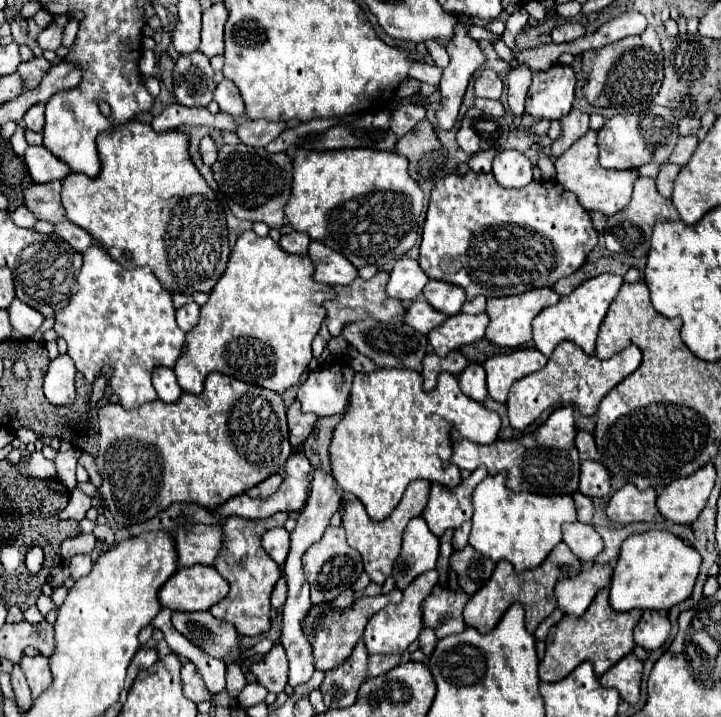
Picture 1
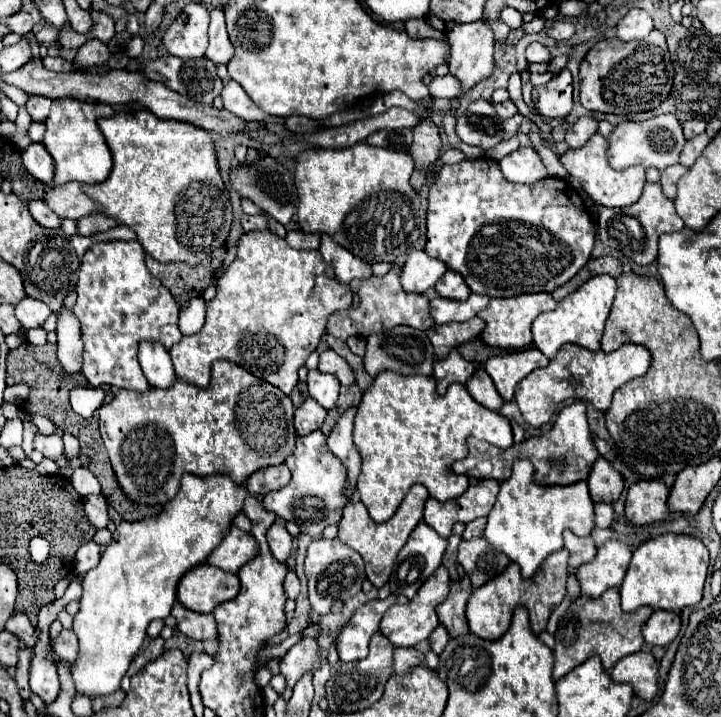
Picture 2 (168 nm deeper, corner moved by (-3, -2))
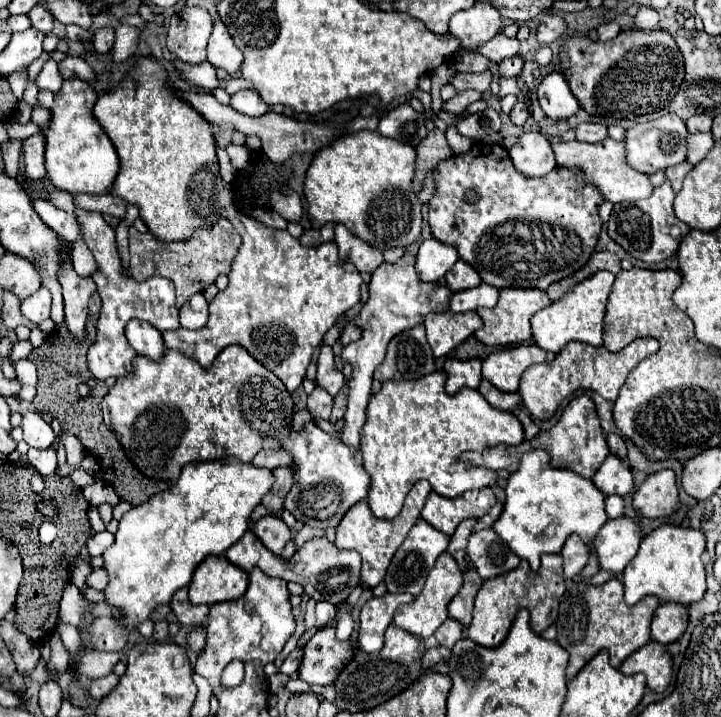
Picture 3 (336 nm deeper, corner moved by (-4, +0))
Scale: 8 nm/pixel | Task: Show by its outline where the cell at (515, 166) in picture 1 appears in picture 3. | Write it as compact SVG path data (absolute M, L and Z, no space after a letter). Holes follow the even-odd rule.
M523 133L509 149L509 155L527 177L543 177L557 165L551 143L541 133Z

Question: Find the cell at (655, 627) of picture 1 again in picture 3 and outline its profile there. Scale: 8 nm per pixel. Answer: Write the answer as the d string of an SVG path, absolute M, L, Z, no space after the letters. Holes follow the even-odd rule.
M661 603L651 621L651 637L661 645L677 641L689 623L687 605L683 603Z

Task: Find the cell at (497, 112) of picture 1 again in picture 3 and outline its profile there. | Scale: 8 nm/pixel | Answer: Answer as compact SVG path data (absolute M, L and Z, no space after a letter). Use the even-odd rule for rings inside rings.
M517 101L509 117L511 117L513 125L517 125L517 127L523 127L523 125L525 125L525 121L529 119L529 109L527 109L527 105L525 105L525 103L521 103L521 101Z

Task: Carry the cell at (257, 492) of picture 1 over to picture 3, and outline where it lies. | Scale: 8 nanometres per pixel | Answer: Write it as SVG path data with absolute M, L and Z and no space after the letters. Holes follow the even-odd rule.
M269 449L269 451L259 451L253 461L253 465L257 467L267 467L267 469L275 469L279 465L287 465L291 463L291 455L285 449Z

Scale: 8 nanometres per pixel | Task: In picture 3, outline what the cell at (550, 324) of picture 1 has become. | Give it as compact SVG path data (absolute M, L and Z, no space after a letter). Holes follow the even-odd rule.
M599 271L591 277L587 277L583 283L577 283L577 287L571 287L559 301L553 301L549 307L537 311L531 319L533 327L533 339L539 347L559 353L569 341L581 341L593 347L601 345L603 337L603 315L609 291L613 287L615 277L609 271Z

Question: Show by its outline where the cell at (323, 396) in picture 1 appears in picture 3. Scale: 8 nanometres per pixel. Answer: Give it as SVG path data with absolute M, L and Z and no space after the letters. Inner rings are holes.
M323 345L321 353L319 353L319 361L317 361L317 385L325 387L331 395L337 395L339 389L343 387L343 383L345 383L345 377L335 367L333 349L329 345Z

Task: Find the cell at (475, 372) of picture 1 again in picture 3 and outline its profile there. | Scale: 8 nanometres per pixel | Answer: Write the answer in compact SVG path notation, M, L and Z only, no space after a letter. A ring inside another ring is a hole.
M483 379L483 383L479 385L479 393L495 407L495 409L503 409L503 411L511 411L521 403L521 395L519 393L505 393L499 391L495 385L487 383L487 379Z

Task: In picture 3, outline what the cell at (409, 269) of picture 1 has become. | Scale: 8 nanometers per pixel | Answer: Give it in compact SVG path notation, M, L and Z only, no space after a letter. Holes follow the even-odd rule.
M431 237L421 243L415 269L423 281L439 281L457 261L459 253L455 247Z

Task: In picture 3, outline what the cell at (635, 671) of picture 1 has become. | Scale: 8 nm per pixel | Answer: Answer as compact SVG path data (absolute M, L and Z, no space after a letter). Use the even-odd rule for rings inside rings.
M649 641L643 649L635 651L623 661L621 671L625 675L643 673L647 677L647 687L657 693L663 693L671 683L671 673L673 673L671 667L673 667L673 657L669 649L657 641Z

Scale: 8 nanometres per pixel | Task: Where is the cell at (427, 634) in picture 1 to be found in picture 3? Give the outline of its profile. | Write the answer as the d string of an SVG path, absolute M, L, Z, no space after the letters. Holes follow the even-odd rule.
M449 617L449 619L445 619L445 621L441 623L441 627L435 631L435 637L437 637L439 645L451 649L459 639L463 639L463 625L461 625L459 621L455 621L453 617Z

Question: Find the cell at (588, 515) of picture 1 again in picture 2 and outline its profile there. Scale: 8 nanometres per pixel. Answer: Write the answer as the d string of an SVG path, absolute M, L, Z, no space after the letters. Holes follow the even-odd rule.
M594 503L594 517L596 517L596 527L610 527L614 509L608 503Z

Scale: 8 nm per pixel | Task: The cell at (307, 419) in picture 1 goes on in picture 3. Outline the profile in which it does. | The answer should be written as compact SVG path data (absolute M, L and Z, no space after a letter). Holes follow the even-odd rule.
M315 385L315 391L307 399L307 407L313 413L313 417L319 419L329 419L331 407L333 407L333 397L319 385Z

